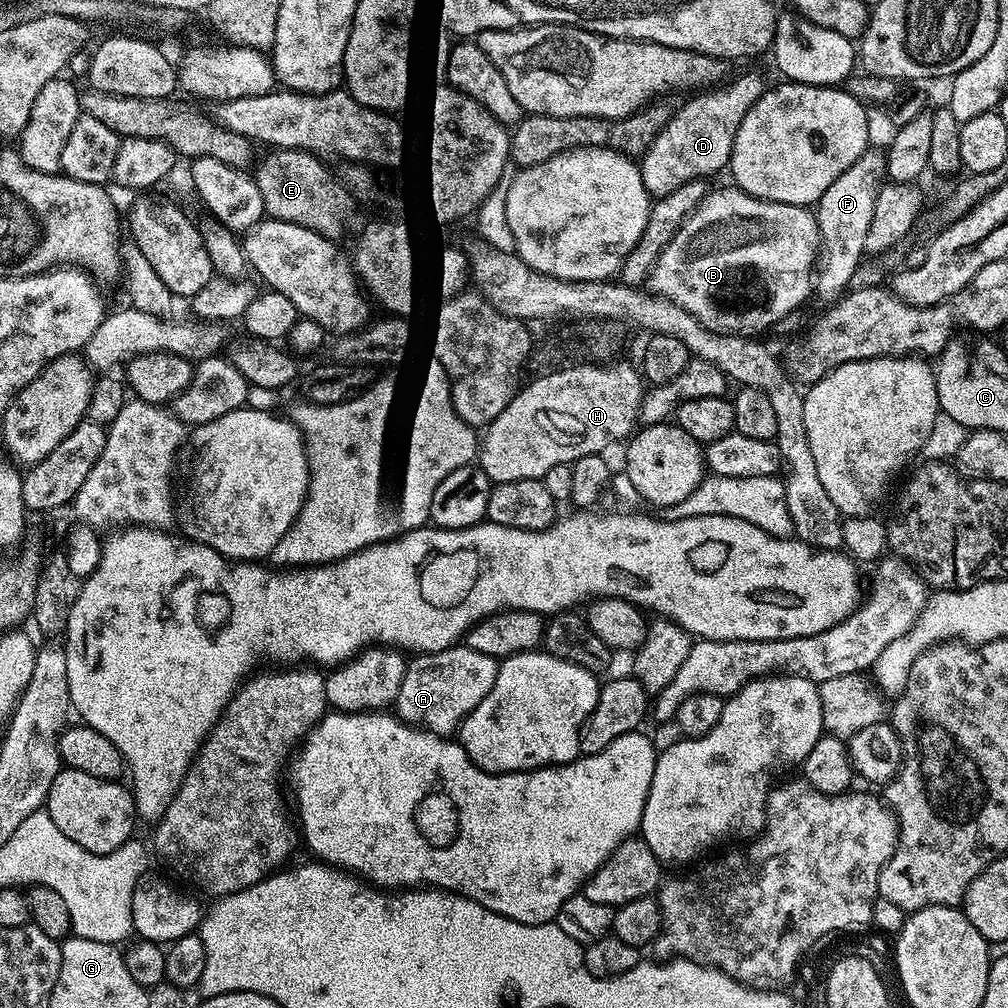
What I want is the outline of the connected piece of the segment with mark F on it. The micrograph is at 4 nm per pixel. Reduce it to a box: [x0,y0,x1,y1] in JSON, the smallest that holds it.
[814,148,887,295]

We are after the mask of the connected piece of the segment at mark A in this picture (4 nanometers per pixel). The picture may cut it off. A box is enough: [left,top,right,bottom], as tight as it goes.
[394,646,497,737]

